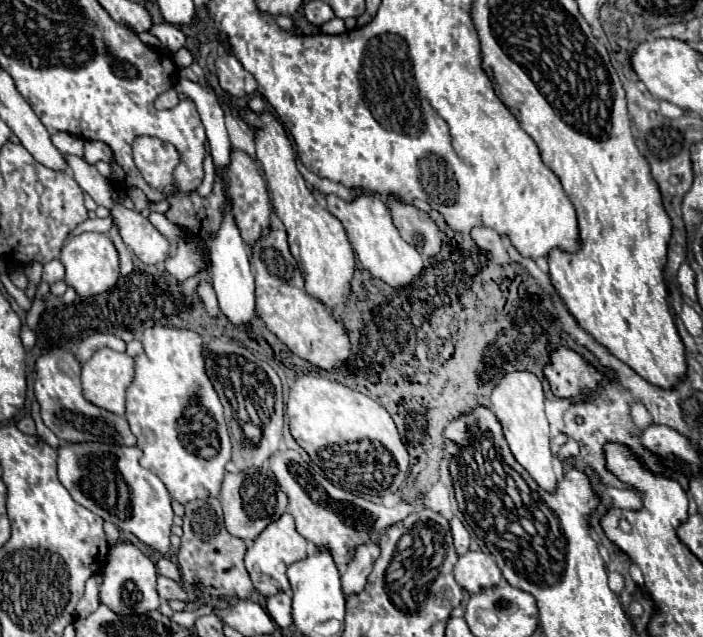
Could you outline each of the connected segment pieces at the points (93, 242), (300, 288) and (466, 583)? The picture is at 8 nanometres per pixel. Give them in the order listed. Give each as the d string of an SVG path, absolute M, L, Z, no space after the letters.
M82 233L66 241L60 253L60 261L66 269L66 283L72 287L82 299L94 297L98 293L108 291L118 281L118 253L106 233Z
M270 229L268 235L260 237L250 253L250 265L256 273L256 315L266 327L288 345L288 349L322 367L342 367L350 355L350 341L344 325L332 317L332 313L318 299L304 291L304 277L294 261L284 229Z
M468 551L466 555L458 557L458 563L454 565L454 577L468 593L480 593L482 589L498 585L502 573L492 555Z

